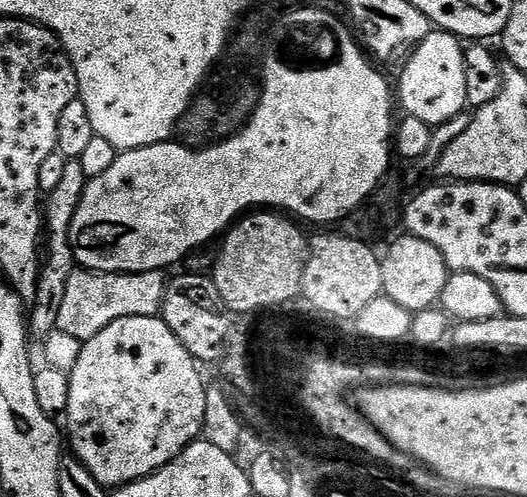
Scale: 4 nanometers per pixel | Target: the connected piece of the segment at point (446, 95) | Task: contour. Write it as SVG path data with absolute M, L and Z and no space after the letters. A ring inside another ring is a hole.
M433 31L427 38L414 46L411 58L399 77L397 85L397 101L403 104L403 113L408 117L421 119L432 127L445 123L449 119L460 116L468 108L467 92L465 91L465 45L460 38L442 31Z

